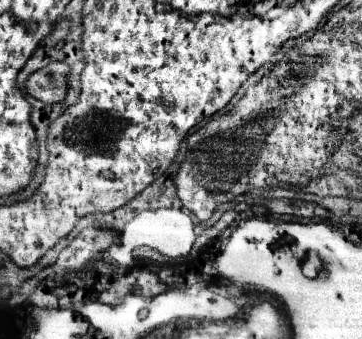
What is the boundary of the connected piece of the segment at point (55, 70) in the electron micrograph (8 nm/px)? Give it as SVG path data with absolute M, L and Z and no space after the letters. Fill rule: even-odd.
M50 63L40 71L34 71L26 79L26 91L30 97L42 103L58 103L66 97L66 75L70 67L66 63Z

